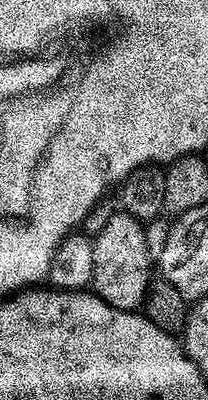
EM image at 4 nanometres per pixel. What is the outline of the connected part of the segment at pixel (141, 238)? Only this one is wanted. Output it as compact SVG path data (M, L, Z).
M123 211L115 214L98 230L93 241L92 291L111 306L124 312L140 309L145 303L145 292L149 289L151 257L147 250L145 224Z

